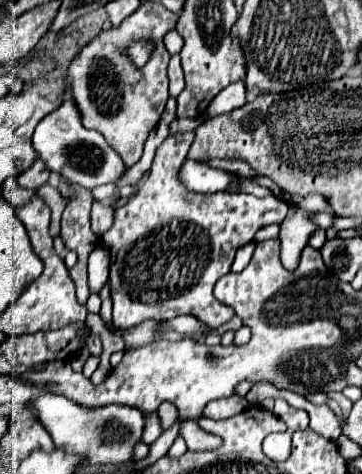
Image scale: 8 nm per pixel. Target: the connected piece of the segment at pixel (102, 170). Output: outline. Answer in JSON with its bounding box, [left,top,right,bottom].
[34,98,124,188]

